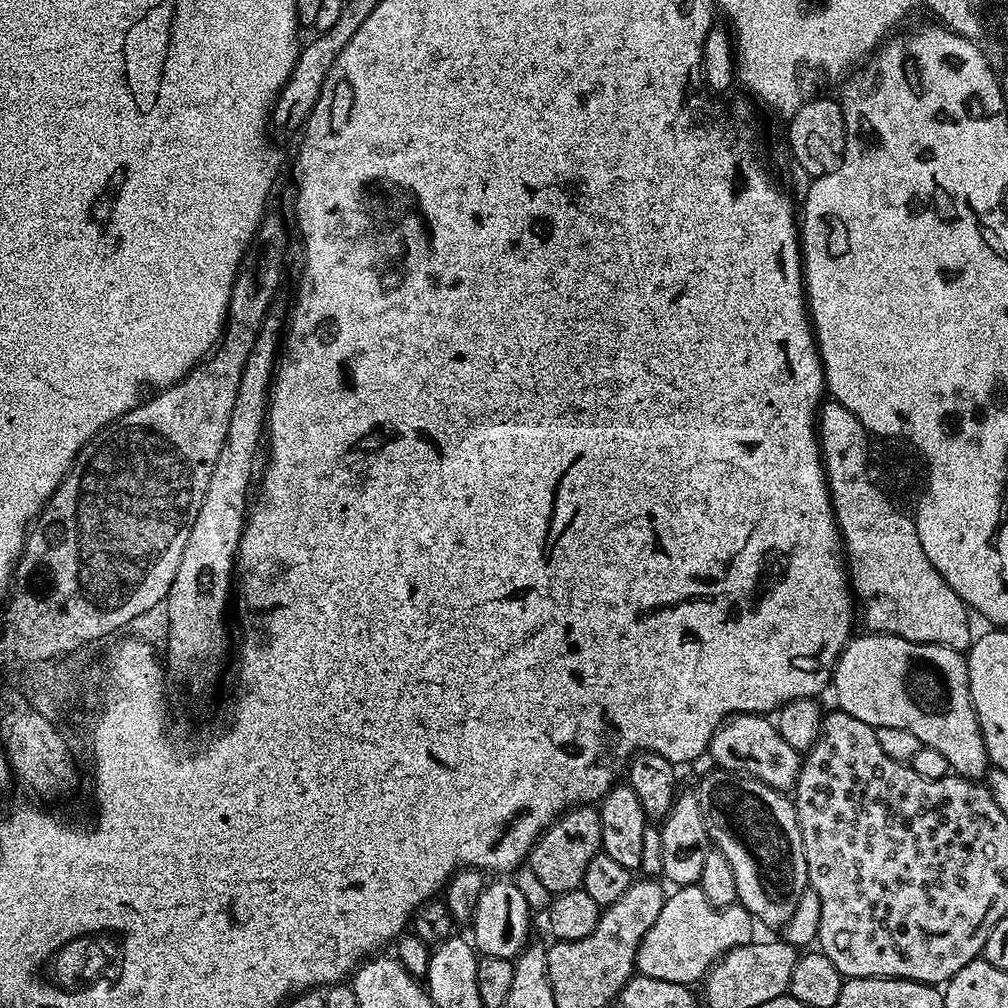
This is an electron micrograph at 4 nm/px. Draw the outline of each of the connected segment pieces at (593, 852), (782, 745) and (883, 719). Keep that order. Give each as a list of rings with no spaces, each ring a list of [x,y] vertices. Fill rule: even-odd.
[[[581,804],[568,809],[546,831],[540,833],[526,864],[551,894],[574,890],[583,885],[586,866],[590,866],[590,861],[601,852],[603,846],[599,807]]]
[[[740,713],[726,719],[713,734],[709,752],[721,771],[757,777],[772,789],[783,792],[795,787],[800,773],[801,753],[787,745],[778,734],[775,723],[761,713]]]
[[[883,634],[857,635],[849,639],[832,671],[831,687],[836,688],[839,711],[866,722],[870,727],[897,728],[909,732],[923,747],[939,750],[946,757],[949,769],[968,780],[983,781],[990,771],[988,751],[980,733],[980,723],[968,689],[968,661],[961,653],[937,644],[915,644],[906,638]]]

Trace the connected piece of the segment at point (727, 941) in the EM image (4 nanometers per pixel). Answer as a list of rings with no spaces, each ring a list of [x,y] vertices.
[[[680,886],[676,892],[665,899],[662,906],[662,914],[658,914],[658,922],[646,930],[642,942],[638,946],[636,955],[636,972],[641,976],[649,976],[662,982],[674,982],[675,984],[687,984],[689,986],[703,981],[712,965],[730,950],[734,950],[743,944],[753,943],[752,927],[754,921],[752,915],[735,902],[725,908],[715,908],[707,901],[706,895],[699,886]]]

